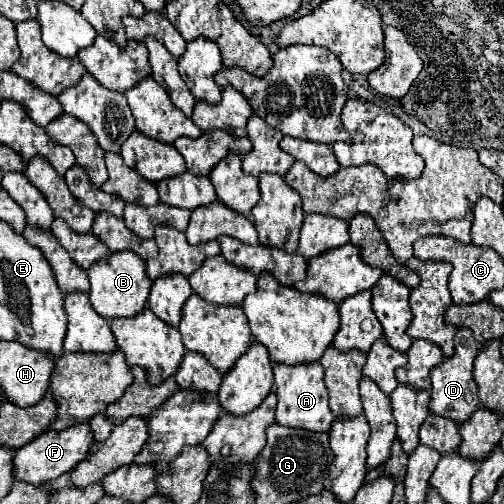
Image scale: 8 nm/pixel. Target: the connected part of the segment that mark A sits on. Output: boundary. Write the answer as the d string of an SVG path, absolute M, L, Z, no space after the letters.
M316 361L310 365L280 365L274 363L274 383L278 393L276 423L286 427L328 431L334 415L328 407L328 389L324 385L324 367Z

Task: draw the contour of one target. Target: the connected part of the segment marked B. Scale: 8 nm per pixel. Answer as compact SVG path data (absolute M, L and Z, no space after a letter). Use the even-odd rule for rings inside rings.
M118 251L112 253L108 259L100 259L92 265L92 269L88 269L88 277L90 277L90 303L96 309L96 313L100 313L106 319L114 319L114 317L132 317L136 313L140 313L146 307L148 301L148 293L152 287L152 279L146 273L146 263L144 259L140 259L140 255L132 253L132 251Z

